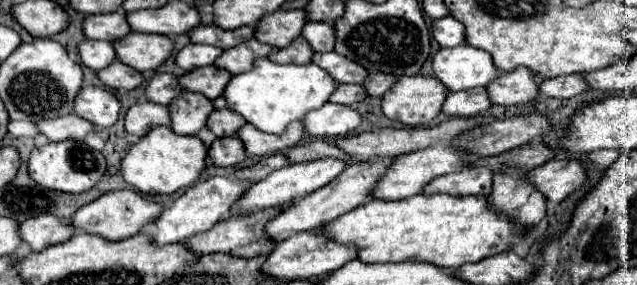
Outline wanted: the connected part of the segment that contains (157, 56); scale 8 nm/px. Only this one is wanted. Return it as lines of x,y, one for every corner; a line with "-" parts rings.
129,33
113,41
113,49
121,63
145,73
155,71
173,53
173,41
165,35

